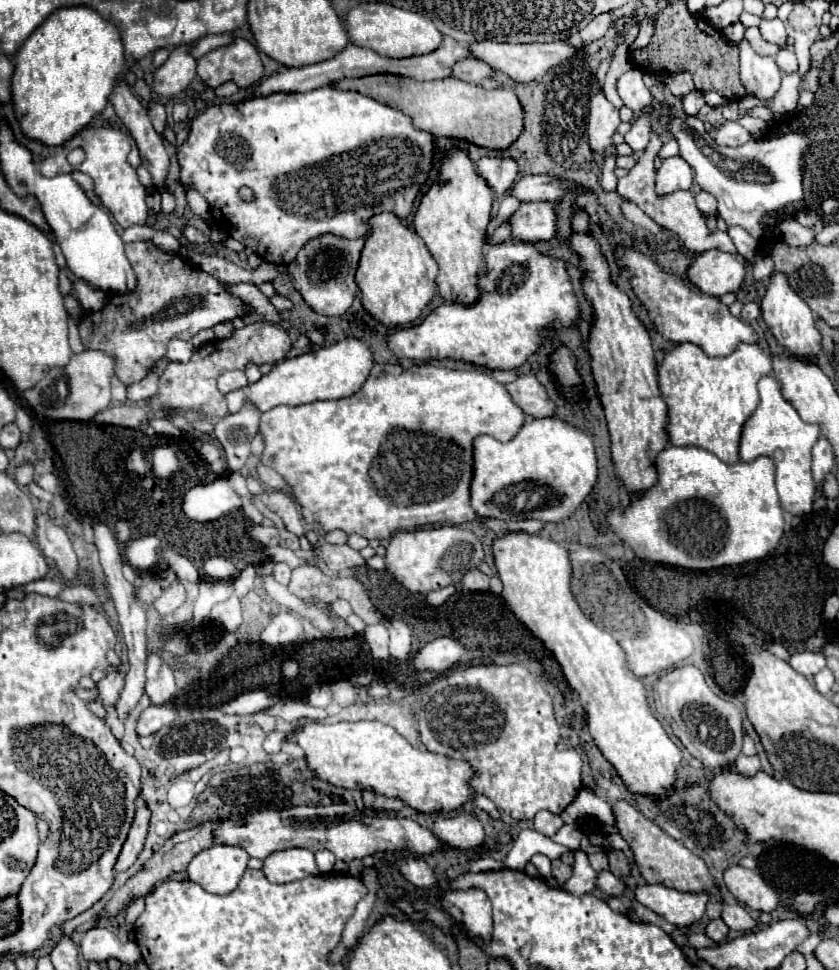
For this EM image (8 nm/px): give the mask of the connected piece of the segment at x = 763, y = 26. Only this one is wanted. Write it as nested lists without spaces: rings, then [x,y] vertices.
[[[774,18],[774,20],[762,20],[760,22],[760,34],[766,42],[772,42],[780,48],[786,48],[786,40],[788,40],[788,34],[786,34],[786,28],[784,24]]]

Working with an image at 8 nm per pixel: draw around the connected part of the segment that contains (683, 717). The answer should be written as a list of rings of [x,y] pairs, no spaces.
[[[682,666],[658,678],[654,686],[654,698],[658,716],[670,724],[672,732],[682,740],[686,750],[706,768],[728,768],[740,756],[744,738],[740,710],[732,702],[726,702],[712,692],[698,668]]]

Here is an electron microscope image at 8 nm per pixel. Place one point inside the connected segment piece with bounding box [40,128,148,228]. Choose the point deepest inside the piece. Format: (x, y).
(116, 184)

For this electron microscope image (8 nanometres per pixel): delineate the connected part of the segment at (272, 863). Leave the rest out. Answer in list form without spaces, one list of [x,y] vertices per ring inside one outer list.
[[[288,848],[272,852],[264,860],[262,872],[272,884],[288,884],[306,876],[320,874],[314,862],[314,854],[306,848]]]

